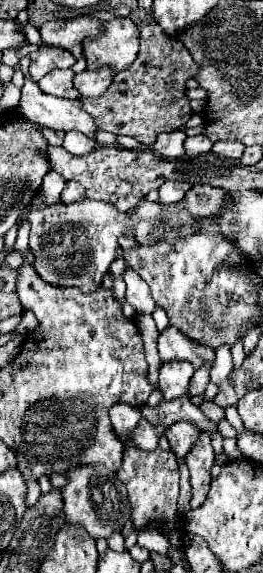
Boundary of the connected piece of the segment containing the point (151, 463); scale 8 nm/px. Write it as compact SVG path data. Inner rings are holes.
M127 448L123 454L123 464L117 470L117 478L129 490L131 520L135 522L137 530L145 528L147 524L155 524L163 532L175 528L175 504L179 496L179 466L177 466L177 456L171 450L157 448L153 452L143 452L137 448Z

